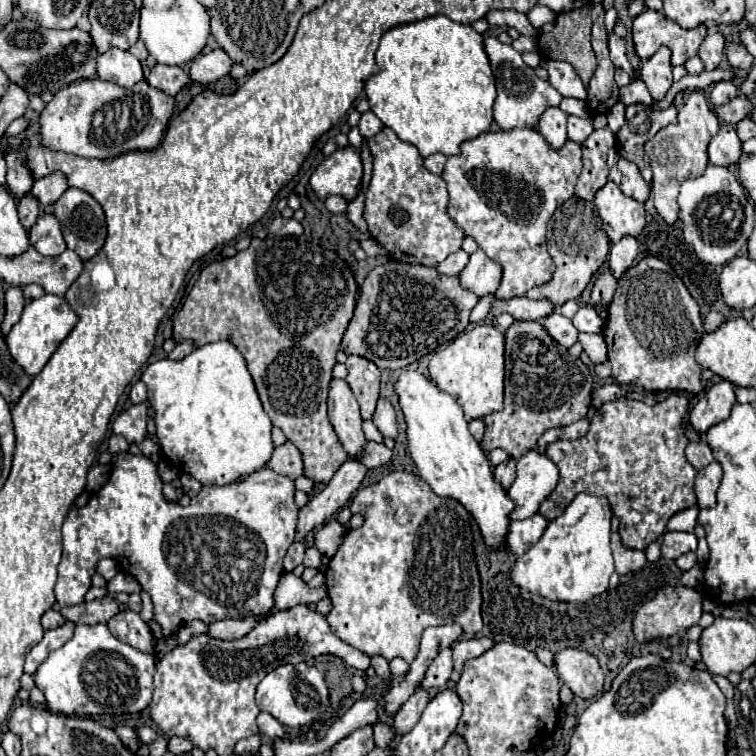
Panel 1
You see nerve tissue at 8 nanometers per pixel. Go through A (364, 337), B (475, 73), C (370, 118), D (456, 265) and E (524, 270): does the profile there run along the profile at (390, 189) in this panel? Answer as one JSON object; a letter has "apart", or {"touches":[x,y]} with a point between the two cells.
{"A":{"touches":[410,263]},"B":{"touches":[405,141]},"C":{"touches":[375,134]},"D":{"touches":[447,257]},"E":{"touches":[447,206]}}

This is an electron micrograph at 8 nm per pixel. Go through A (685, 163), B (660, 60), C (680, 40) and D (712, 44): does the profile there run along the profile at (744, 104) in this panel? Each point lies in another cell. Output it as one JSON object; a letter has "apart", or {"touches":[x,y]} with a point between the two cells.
{"A":{"touches":[715,113]},"B":"apart","C":"apart","D":"apart"}

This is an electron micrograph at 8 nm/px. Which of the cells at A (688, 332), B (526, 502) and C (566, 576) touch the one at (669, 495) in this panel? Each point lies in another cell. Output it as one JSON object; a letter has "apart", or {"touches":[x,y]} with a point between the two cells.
{"A":{"touches":[680,391]},"B":{"touches":[557,482]},"C":{"touches":[582,493]}}

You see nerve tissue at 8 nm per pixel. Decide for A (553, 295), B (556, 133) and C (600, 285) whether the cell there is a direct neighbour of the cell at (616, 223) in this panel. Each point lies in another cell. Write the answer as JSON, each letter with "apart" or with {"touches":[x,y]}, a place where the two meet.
{"A":{"touches":[600,222]},"B":"apart","C":"apart"}

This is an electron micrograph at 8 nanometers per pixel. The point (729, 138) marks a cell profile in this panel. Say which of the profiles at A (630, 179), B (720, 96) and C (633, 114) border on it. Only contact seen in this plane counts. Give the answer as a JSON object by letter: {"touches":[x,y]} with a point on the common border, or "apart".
{"A":"apart","B":"apart","C":"apart"}

